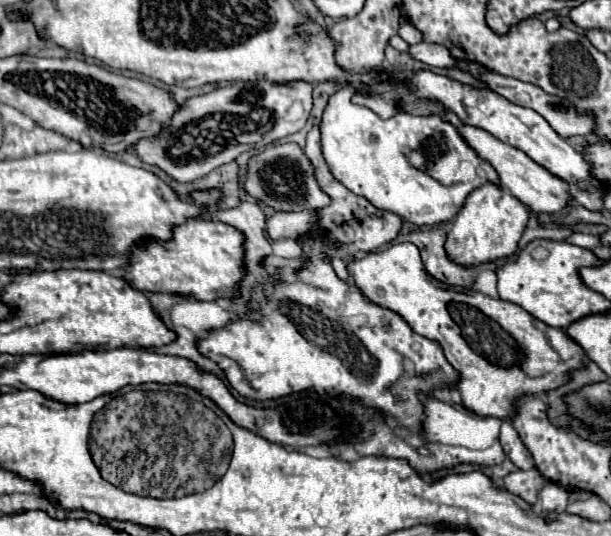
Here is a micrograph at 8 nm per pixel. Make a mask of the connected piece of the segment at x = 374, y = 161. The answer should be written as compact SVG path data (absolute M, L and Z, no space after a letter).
M344 85L328 97L328 105L320 119L322 135L322 153L332 171L332 175L346 185L352 193L366 197L374 207L400 215L404 221L418 227L432 227L438 223L452 221L462 209L470 191L486 181L498 183L494 167L482 159L460 135L460 131L444 121L442 115L412 115L404 109L398 109L394 117L380 119L372 109L352 103L352 97L360 93L358 85Z

